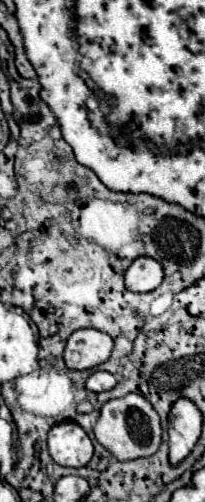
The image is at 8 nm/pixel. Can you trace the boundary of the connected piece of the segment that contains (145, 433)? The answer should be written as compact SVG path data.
M126 394L122 398L108 400L102 406L100 418L98 418L96 426L94 426L94 436L118 460L136 460L136 458L152 456L160 446L160 436L162 436L160 416L156 414L152 404L144 396Z

